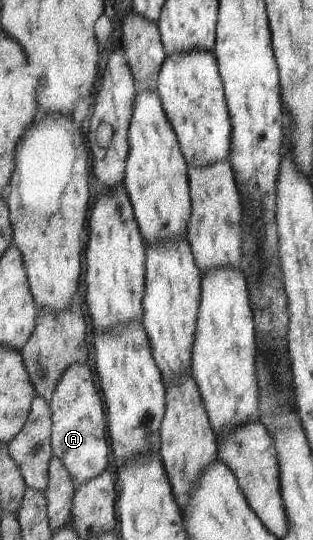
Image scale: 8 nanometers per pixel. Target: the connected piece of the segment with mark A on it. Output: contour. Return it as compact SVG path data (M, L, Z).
M74 364L64 372L51 401L53 413L52 447L54 457L64 462L76 487L95 480L108 470L110 444L106 439L105 401L96 389L94 375L86 365Z

